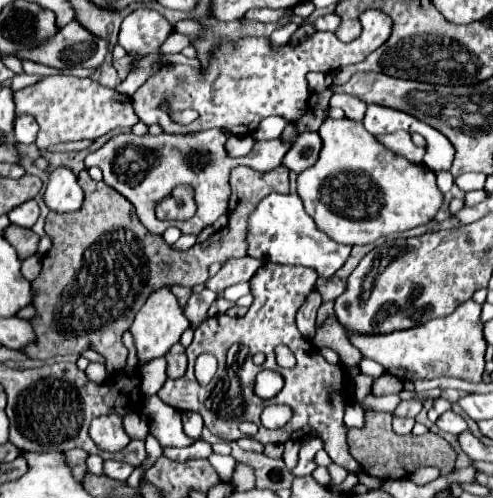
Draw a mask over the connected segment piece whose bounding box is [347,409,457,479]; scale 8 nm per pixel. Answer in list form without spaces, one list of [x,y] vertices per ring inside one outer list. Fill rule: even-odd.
[[[365,411],[365,425],[361,429],[351,427],[347,431],[347,445],[353,459],[365,469],[365,473],[379,479],[403,479],[409,477],[417,467],[431,465],[437,467],[441,475],[449,475],[455,469],[457,453],[455,449],[437,433],[427,431],[425,435],[395,435],[391,429],[391,415],[385,411]],[[411,463],[415,467],[411,467]]]

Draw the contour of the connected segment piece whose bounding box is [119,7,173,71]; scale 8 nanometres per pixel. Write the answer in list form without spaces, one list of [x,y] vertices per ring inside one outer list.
[[[141,7],[129,13],[119,31],[119,45],[133,55],[131,71],[137,69],[145,55],[161,55],[161,45],[173,33],[171,23],[157,11]]]

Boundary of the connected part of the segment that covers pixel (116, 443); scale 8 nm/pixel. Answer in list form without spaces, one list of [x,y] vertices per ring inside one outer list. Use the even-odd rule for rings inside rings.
[[[117,413],[95,417],[95,421],[91,421],[91,427],[89,427],[89,437],[95,441],[99,449],[109,453],[117,453],[125,449],[127,443],[131,441],[123,429],[121,415]]]

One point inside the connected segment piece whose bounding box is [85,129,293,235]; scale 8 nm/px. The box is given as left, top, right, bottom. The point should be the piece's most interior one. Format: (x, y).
(146, 169)

